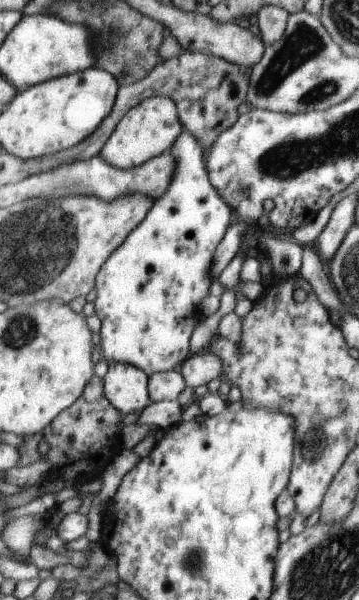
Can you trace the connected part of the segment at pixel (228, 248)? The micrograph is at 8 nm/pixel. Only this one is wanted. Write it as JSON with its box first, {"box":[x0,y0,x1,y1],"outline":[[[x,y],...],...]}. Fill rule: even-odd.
{"box":[209,220,249,281],"outline":[[[243,220],[237,224],[229,225],[223,240],[221,240],[219,246],[217,246],[217,250],[215,250],[215,256],[213,256],[213,264],[211,264],[211,270],[209,270],[212,281],[218,280],[227,264],[238,254],[241,245],[244,244],[245,230],[249,228],[249,225],[248,222]]]}

